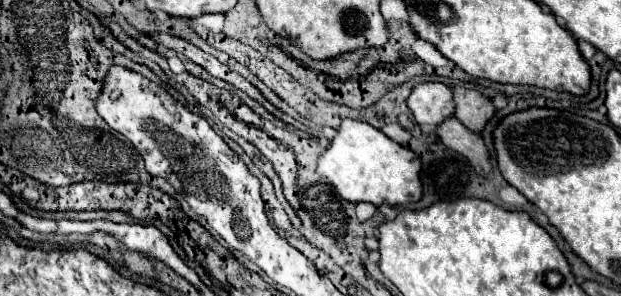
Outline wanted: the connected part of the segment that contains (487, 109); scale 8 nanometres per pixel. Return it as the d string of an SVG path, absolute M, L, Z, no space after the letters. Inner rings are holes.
M452 87L454 91L454 103L456 103L456 119L466 125L474 133L482 133L484 125L494 117L496 107L488 97L484 97L478 91L464 89L464 87Z

